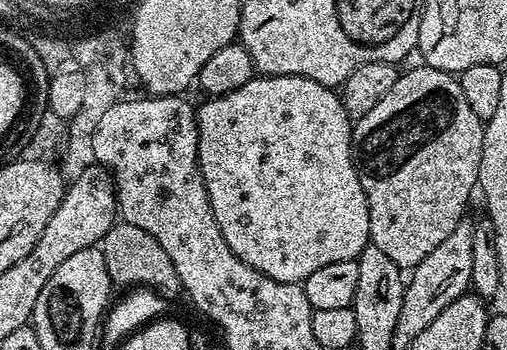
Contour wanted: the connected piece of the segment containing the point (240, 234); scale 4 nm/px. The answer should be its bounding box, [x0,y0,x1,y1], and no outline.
[198,76,371,284]

